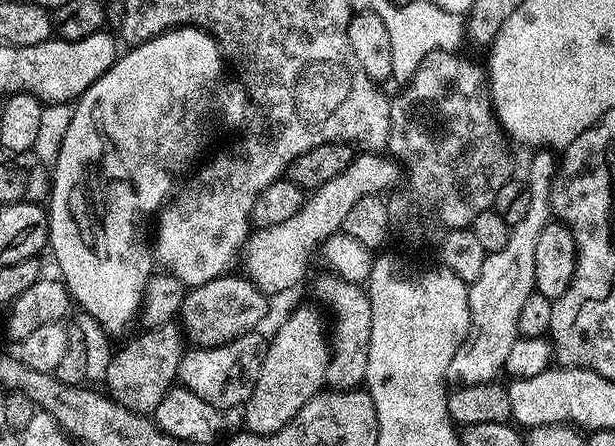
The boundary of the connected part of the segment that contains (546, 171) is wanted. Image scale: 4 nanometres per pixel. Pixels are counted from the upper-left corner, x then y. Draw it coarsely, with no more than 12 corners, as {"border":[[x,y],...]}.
{"border":[[554,151],[529,162],[531,204],[469,286],[457,386],[502,377],[551,221]]}

